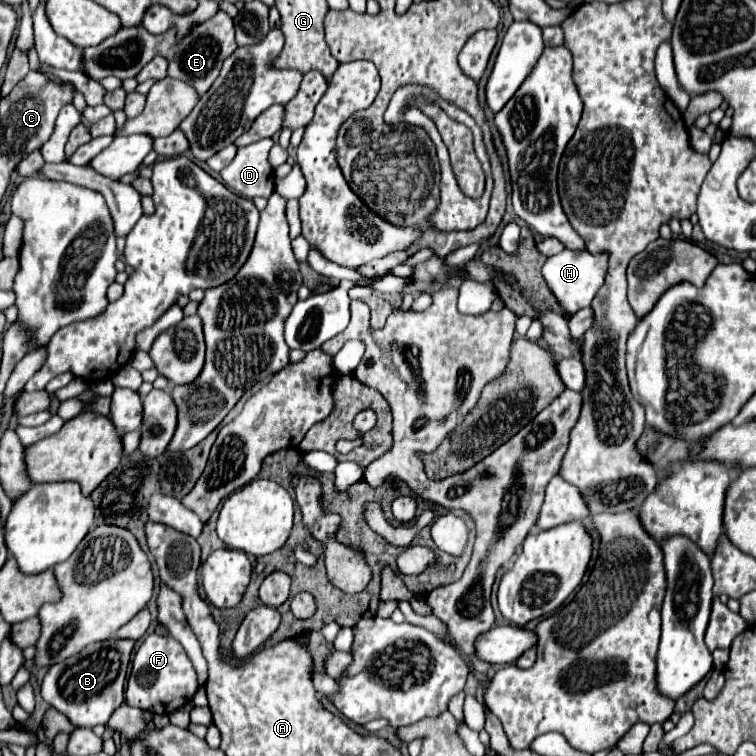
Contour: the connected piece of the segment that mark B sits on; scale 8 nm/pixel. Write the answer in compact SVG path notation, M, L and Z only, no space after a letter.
M108 638L106 642L96 642L68 658L66 662L54 664L40 686L42 698L62 712L74 726L94 728L96 724L108 724L112 712L124 702L124 682L130 662L130 652L134 640Z

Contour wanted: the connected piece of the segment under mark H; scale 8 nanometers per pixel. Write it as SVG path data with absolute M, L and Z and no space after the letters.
M562 250L554 256L550 256L544 264L544 280L548 282L548 288L556 296L562 312L566 316L576 314L582 308L588 308L596 292L600 290L604 276L606 276L606 254L590 254L590 252L574 252L574 250Z

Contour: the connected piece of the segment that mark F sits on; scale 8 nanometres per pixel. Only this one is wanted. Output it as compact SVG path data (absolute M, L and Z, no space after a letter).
M150 634L134 652L132 670L126 684L126 704L152 714L170 714L196 694L196 670L184 648L170 634Z

